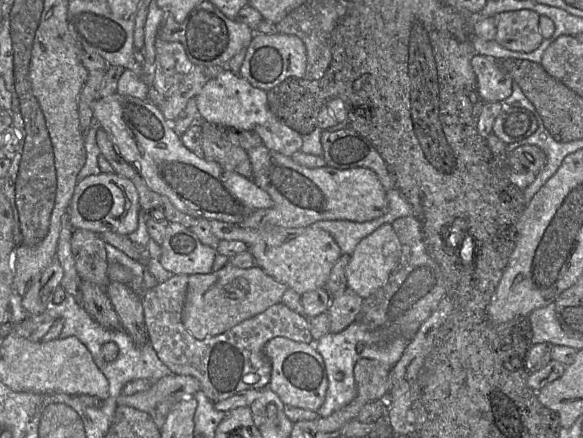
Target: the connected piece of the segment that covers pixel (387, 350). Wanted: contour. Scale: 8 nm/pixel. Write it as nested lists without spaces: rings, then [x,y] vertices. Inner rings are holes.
[[[359,320],[351,323],[339,333],[327,333],[314,341],[314,347],[322,356],[328,377],[328,388],[324,403],[318,409],[320,417],[328,417],[335,411],[348,405],[356,396],[354,366],[361,358],[373,359],[387,366],[390,370],[401,358],[410,339],[393,334],[390,330],[376,330]]]

